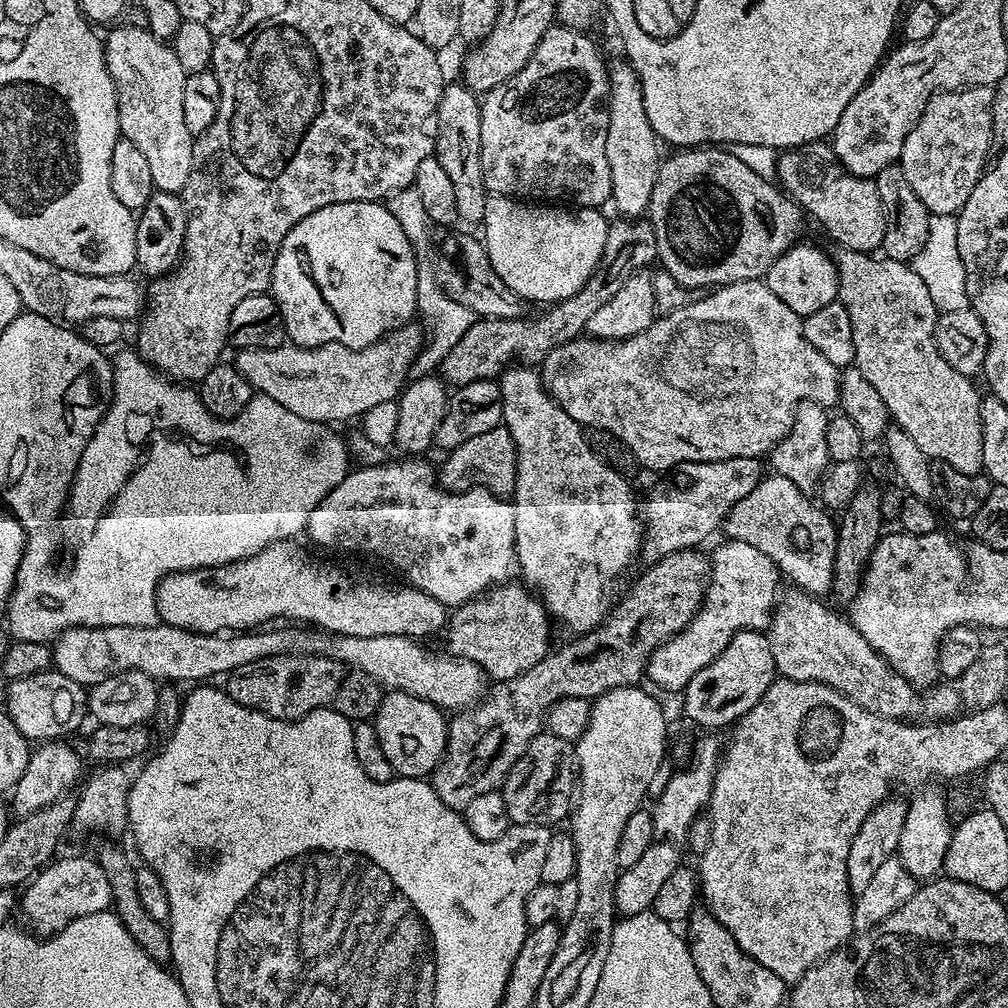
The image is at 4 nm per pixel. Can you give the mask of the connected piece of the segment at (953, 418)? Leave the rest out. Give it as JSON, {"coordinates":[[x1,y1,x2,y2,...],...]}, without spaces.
{"coordinates":[[840,248,837,253,834,259,836,272,840,275,838,303,846,306,850,326,854,326,854,367,862,370,866,382,878,390,878,398,882,398,895,427,906,430,929,461,941,460,967,476,981,475,984,472,980,417,982,392,972,385,975,384,973,377,962,375,942,358,936,345,938,311,923,279,903,260,890,260,849,248]]}

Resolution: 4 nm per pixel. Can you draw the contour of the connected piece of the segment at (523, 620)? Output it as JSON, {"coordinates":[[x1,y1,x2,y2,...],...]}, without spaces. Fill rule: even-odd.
{"coordinates":[[512,583,497,584,475,600,466,601,449,615,446,625,447,651,461,660,474,662,485,677,496,682,538,666,550,651,548,639,553,625,548,611,523,583]]}

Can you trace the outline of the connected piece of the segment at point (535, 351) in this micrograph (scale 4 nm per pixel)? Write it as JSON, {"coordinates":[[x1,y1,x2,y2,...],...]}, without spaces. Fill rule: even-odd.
{"coordinates":[[613,219,608,225,606,246,602,250,600,265,578,294,547,305,540,310,544,312,537,314,536,320,477,319,476,323,470,326,470,330,466,330,466,334,458,338,458,346,454,346,450,354,446,354,438,369,439,375,449,385,459,386,499,377,505,368,516,361,528,366,539,365,550,350,577,339,587,329,592,315,600,307,606,306,606,302,610,302,610,298,614,298,618,290,622,290,622,282,626,282,626,278,630,278,636,272,647,269,648,263,651,260,653,263,656,259,656,235,647,219]]}

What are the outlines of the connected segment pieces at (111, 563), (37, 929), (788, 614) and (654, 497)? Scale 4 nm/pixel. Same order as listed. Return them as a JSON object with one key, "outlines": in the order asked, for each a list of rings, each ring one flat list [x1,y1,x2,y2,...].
{"outlines":[[[129,350,129,352,120,352,116,358,111,361,112,363,112,399,110,403,105,407,104,416,100,420,100,425,96,427,96,432,90,438,90,442,86,442,86,450,82,450,82,458,78,462,76,467,76,473,72,479,72,489,68,491,68,502,66,505,66,515,63,517,64,520,64,544,68,548,72,548,72,561,69,562,68,568,64,568,59,572,56,569,56,544,51,540,50,537,44,536,41,540,27,541,24,557,20,563,20,569,16,572,16,587,12,590,12,599,8,602,8,610,6,613,6,619,8,619,8,625,6,625,7,631,10,633,12,640,21,640,22,642,38,642,39,644,48,644,49,642,55,641,59,637,60,633,66,631,68,628,74,627,110,627,110,626,134,626,134,627,150,627,157,623,158,617,156,614,156,588,160,584,161,580,165,576,168,576,172,572,189,572,195,568,217,568,223,564,232,564,236,560,245,560,261,552,262,549,270,546,274,542,279,540,290,540,299,537,299,532,303,533,308,526,308,519,311,516,311,512,316,506,344,478,348,476,350,471,350,465,348,465,348,448,344,445,344,440,340,436,335,436,331,431,333,430,327,424,316,424,313,420,307,420,306,418,298,418,298,414,290,414,290,410,286,410,286,406,278,406,278,402,274,402,274,398,266,398,265,396,256,394,253,395,252,401,246,406,246,410,242,410,240,416,235,416,233,420,218,420,214,414,210,414,210,410,206,410,206,406,202,406,200,401,199,391,193,390,191,387,185,386,179,382,173,382,168,379,167,376,156,371,152,365,147,364,144,359,141,358,140,353,135,350]],[[62,856,45,864,28,881,18,902,19,911,24,911,28,919,27,927,40,938,51,938,73,920,106,912,112,907,110,882,98,861,90,856]],[[799,590,785,591,779,597,776,605,776,611,772,614,772,622,766,629,766,635,770,642,770,650,774,654,774,662,776,663,777,673,785,680,797,680,798,682,806,682,813,680,819,684,830,686,834,690,838,690,846,698,850,698,854,702,858,702,858,706,862,706,866,710,870,710,879,716,885,716,891,720,902,720,905,722,935,721,937,718,952,718,957,715,956,711,961,711,959,691,951,683,940,682,931,689,930,694,923,700,923,695,918,694,917,689,913,688,910,682,906,682,906,678,899,676,888,663,881,658,874,650,874,646,870,646,870,642,866,642,866,638,862,638,862,634,858,634,858,630,852,624,851,620,840,616,832,609,827,608,823,603,823,599,817,598,809,593]],[[759,456,726,458,714,462,681,464,678,473,688,484,672,484,669,488,656,488,642,500,644,542,642,556,645,561,655,562,678,550,696,548,711,532,720,532,728,513,762,478,766,468]]]}

